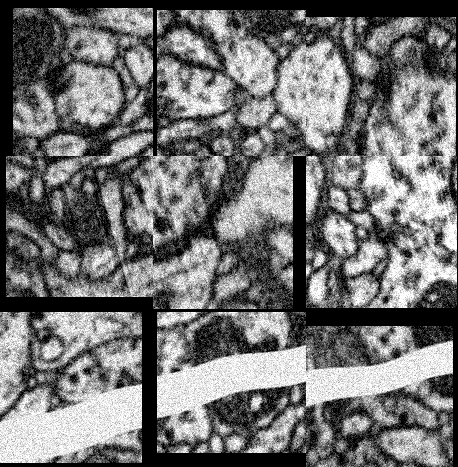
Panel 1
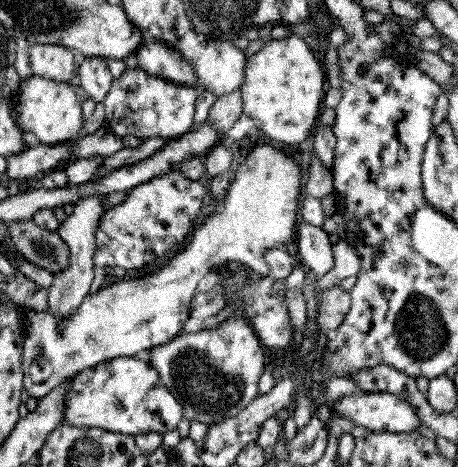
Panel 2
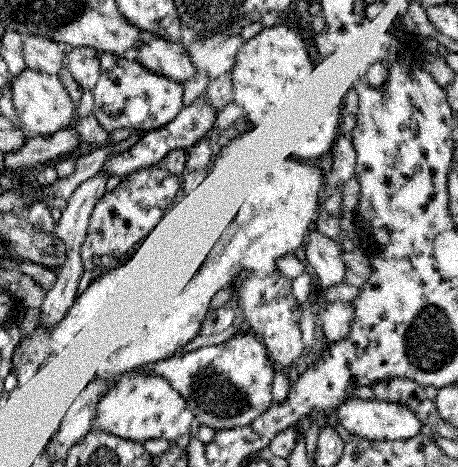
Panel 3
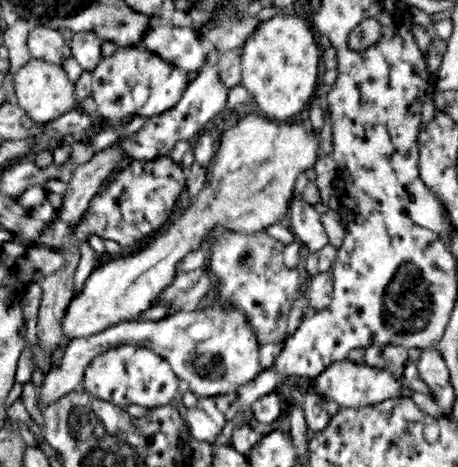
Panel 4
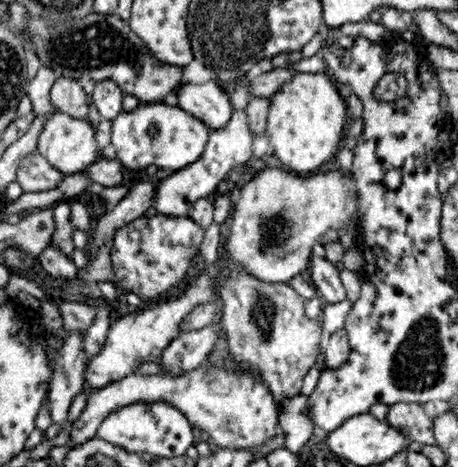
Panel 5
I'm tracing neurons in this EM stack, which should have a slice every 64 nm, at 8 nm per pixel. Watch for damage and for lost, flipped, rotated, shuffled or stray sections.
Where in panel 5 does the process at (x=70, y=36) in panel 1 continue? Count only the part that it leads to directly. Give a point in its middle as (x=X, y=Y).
(x=66, y=94)

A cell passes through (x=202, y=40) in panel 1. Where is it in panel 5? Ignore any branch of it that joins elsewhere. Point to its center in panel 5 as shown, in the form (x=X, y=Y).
(x=205, y=101)

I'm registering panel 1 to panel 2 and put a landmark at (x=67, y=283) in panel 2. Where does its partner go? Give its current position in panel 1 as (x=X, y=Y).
(x=101, y=255)

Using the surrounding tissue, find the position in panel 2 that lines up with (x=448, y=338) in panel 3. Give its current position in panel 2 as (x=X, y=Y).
(x=436, y=328)

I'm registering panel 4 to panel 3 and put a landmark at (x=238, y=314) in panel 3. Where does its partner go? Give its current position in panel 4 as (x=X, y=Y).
(x=219, y=278)

